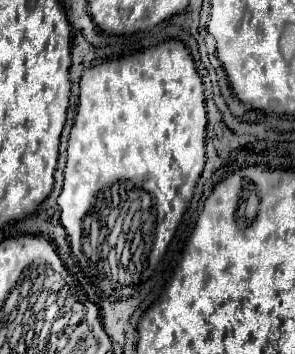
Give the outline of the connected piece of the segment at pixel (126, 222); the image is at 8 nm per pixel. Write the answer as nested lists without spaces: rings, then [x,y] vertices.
[[[165,40],[157,46],[145,48],[130,56],[119,56],[119,58],[109,58],[103,60],[97,66],[91,66],[83,72],[79,80],[79,108],[75,116],[75,124],[71,128],[69,136],[69,146],[67,146],[67,166],[65,166],[65,184],[61,190],[61,196],[57,200],[61,208],[61,224],[67,230],[67,238],[71,244],[73,254],[77,256],[81,270],[85,272],[87,278],[107,296],[111,298],[129,298],[141,282],[145,282],[153,270],[157,268],[161,256],[167,250],[167,244],[171,242],[177,224],[189,206],[193,198],[193,188],[203,172],[203,158],[205,158],[205,126],[207,126],[207,110],[205,110],[205,90],[203,90],[203,80],[193,64],[193,58],[187,50],[187,46],[181,40]]]

